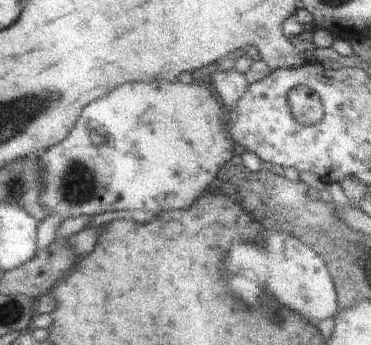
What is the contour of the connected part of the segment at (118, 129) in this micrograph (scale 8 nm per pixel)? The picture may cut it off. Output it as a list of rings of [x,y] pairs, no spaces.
[[[235,69],[217,72],[212,76],[212,82],[216,92],[205,85],[166,80],[152,80],[150,84],[126,84],[112,90],[112,94],[106,98],[88,104],[68,138],[64,138],[64,142],[60,142],[60,146],[54,150],[48,150],[40,160],[43,190],[39,200],[47,216],[58,214],[68,219],[134,208],[158,212],[192,206],[194,200],[217,178],[222,166],[229,164],[234,154],[239,152],[227,134],[225,114],[231,104],[244,94],[249,83]]]

